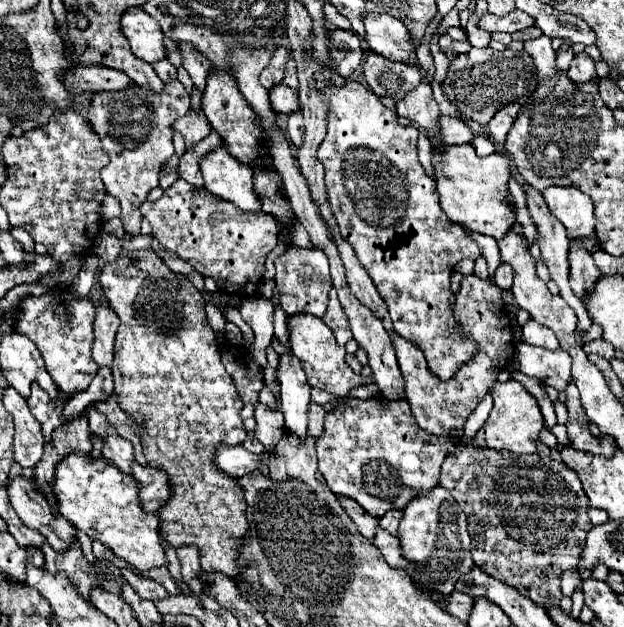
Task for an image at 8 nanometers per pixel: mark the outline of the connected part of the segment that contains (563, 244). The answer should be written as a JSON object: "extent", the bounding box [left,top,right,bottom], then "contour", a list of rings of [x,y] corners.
{"extent":[525,188,593,346],"contour":[[[527,188],[525,194],[527,194],[527,206],[529,206],[529,212],[531,212],[531,220],[533,220],[533,224],[537,226],[537,232],[539,232],[539,234],[537,234],[537,242],[539,242],[539,246],[541,246],[543,262],[547,264],[547,268],[549,268],[549,272],[551,272],[551,280],[559,286],[559,296],[575,310],[575,314],[577,314],[575,340],[577,340],[579,346],[585,346],[587,342],[585,342],[585,338],[583,338],[583,334],[591,328],[593,318],[589,316],[585,304],[573,294],[573,290],[571,290],[571,286],[569,286],[569,242],[571,242],[571,240],[567,238],[567,232],[565,232],[563,224],[559,224],[559,220],[555,220],[555,216],[551,216],[551,212],[549,212],[549,208],[547,208],[547,204],[545,204],[541,192],[535,192],[535,188]]]}

